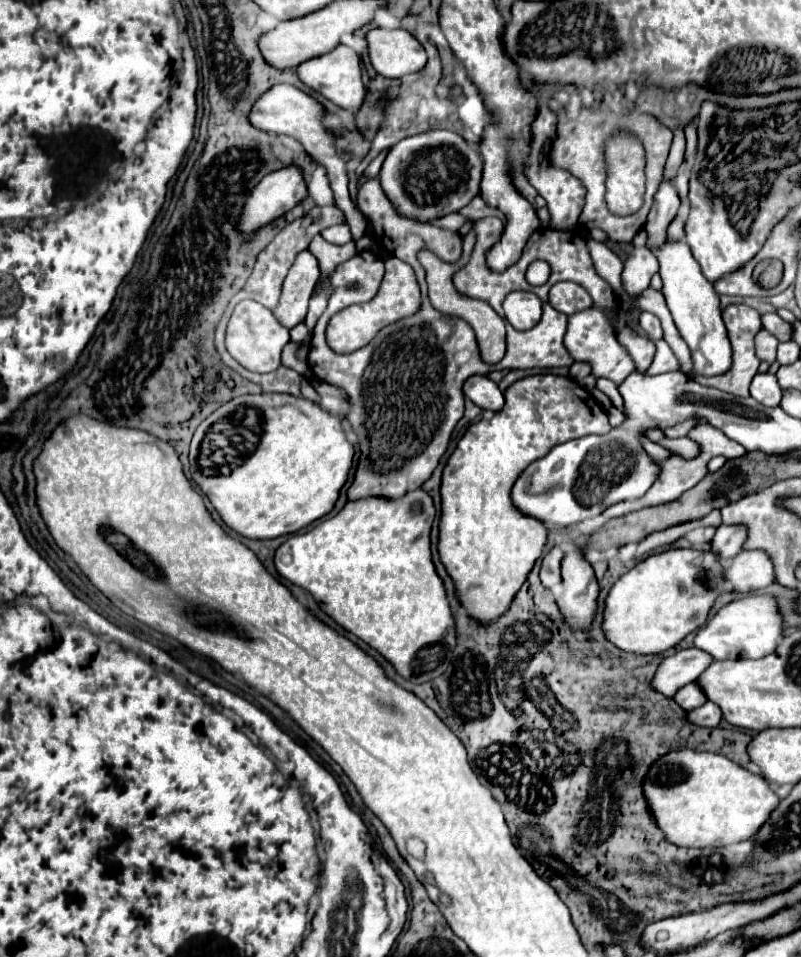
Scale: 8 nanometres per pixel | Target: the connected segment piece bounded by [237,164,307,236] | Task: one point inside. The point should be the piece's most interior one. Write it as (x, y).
(278, 192)

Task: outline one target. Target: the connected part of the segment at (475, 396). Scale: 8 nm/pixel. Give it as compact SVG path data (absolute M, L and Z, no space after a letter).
M481 374L467 378L467 382L463 384L463 392L469 400L473 400L483 410L497 412L503 408L503 402L505 402L497 384L493 380L489 380L487 376L481 376Z

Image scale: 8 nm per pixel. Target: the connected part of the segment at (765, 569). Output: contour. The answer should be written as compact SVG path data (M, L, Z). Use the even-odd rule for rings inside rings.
M743 550L725 570L731 590L753 592L775 582L775 566L765 550Z

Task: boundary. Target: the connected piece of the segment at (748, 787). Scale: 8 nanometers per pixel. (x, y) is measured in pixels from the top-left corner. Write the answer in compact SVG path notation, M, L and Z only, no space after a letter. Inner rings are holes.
M695 750L669 752L659 758L645 778L645 796L669 842L685 848L725 848L725 864L731 869L745 861L735 854L752 855L755 847L749 838L761 830L779 802L763 776L751 774L721 754Z

